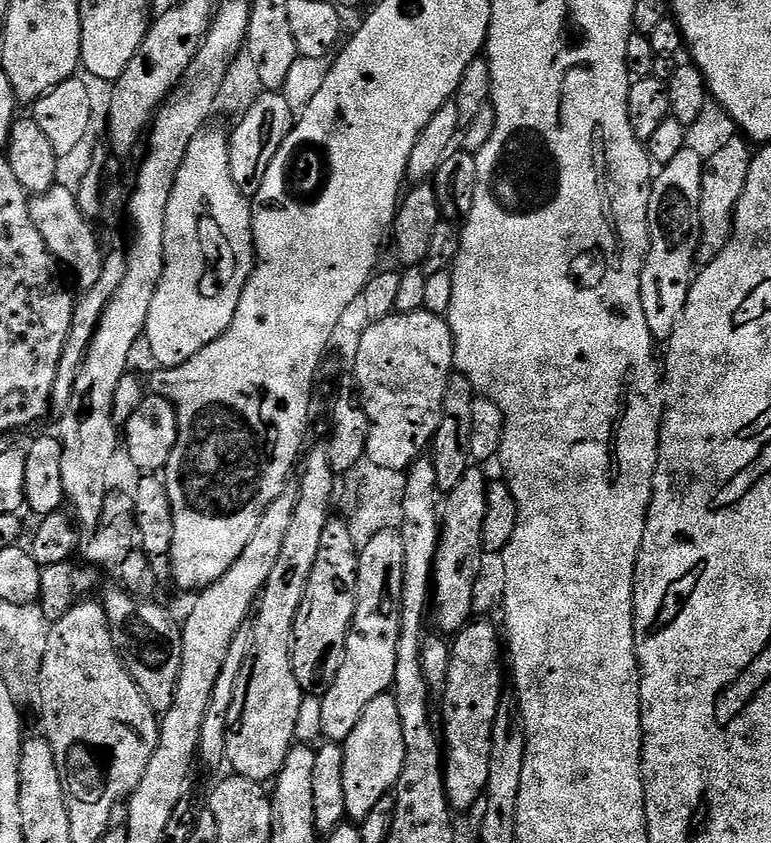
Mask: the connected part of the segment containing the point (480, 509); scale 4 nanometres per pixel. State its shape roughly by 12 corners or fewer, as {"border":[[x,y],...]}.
{"border":[[489,477],[447,493],[432,569],[441,633],[473,619]]}

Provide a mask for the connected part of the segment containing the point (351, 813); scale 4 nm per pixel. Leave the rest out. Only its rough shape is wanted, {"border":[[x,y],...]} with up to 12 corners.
{"border":[[396,697],[374,698],[344,741],[347,819],[395,789],[406,758]]}

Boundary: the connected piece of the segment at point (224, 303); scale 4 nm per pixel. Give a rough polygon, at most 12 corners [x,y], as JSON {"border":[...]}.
{"border":[[229,133],[194,138],[166,206],[146,344],[176,368],[230,326],[252,205]]}

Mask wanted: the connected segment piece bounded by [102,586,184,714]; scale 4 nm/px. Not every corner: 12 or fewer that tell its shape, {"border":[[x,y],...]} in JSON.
{"border":[[115,586],[103,597],[124,667],[153,712],[170,710],[181,625]]}

